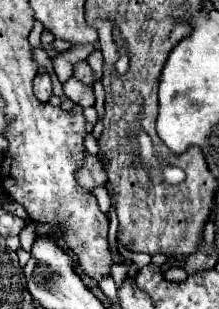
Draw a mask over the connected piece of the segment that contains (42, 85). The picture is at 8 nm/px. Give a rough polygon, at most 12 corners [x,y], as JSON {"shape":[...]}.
{"shape":[[48,74],[34,78],[34,96],[48,102],[52,96],[52,82]]}

